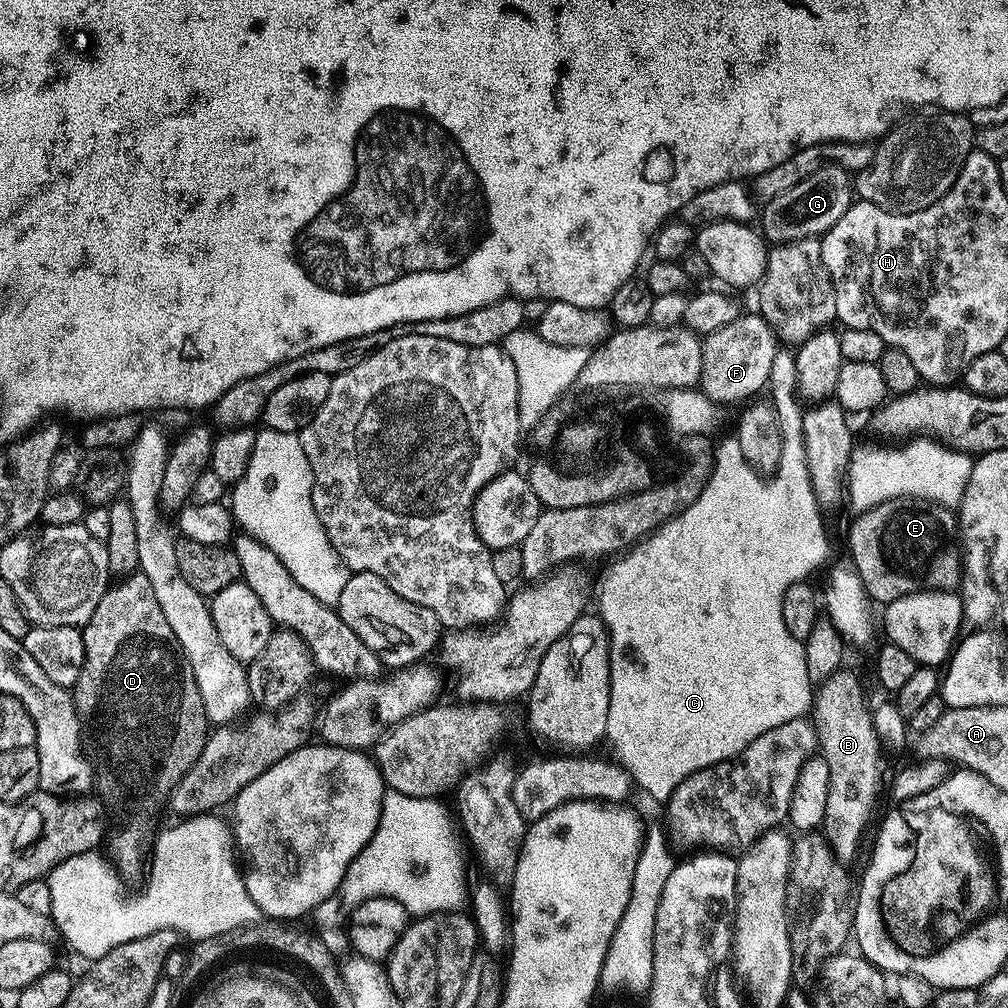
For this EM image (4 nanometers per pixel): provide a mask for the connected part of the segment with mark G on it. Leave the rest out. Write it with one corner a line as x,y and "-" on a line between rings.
826,166
818,170
818,174
810,174
806,182
798,182
794,190
786,190
786,194
778,194
778,198
768,200
758,228
772,246
820,238
830,230
830,226
834,226
834,222
838,222
838,218
842,218
842,214
846,214
853,202
854,184
849,173
835,166

